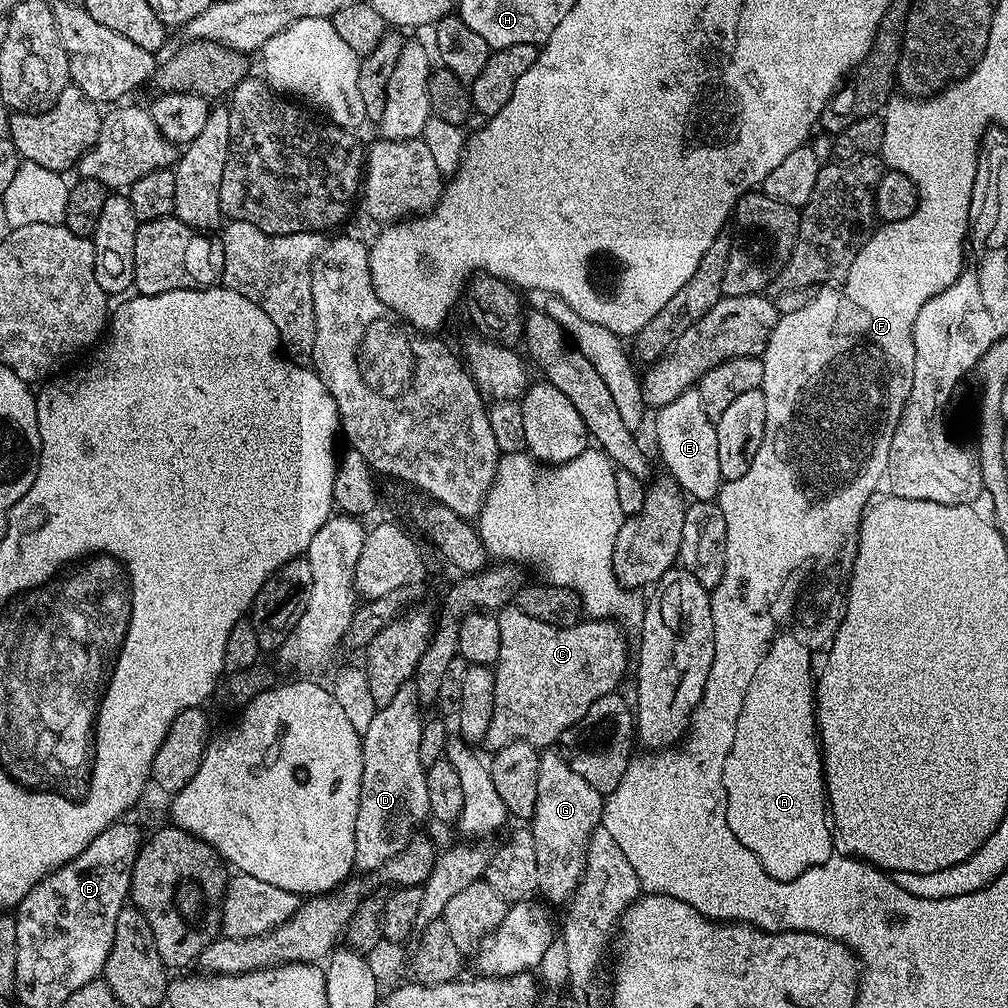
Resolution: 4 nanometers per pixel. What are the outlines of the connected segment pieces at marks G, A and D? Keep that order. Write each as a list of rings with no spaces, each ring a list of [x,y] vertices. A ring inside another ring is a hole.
[[[556,750],[540,752],[538,802],[530,827],[534,838],[534,854],[538,857],[539,895],[549,905],[564,906],[572,899],[580,884],[584,863],[588,860],[588,843],[592,831],[602,824],[605,797],[594,790],[594,786],[590,786],[582,774],[576,773],[559,751],[552,751]]]
[[[777,635],[758,662],[758,670],[754,670],[754,678],[750,678],[750,690],[746,690],[742,714],[738,714],[734,746],[730,746],[722,782],[730,830],[734,830],[734,838],[758,858],[770,878],[793,880],[806,870],[819,868],[833,859],[834,828],[826,803],[824,762],[816,726],[814,668],[812,672],[812,656],[798,637]]]
[[[405,686],[402,690],[398,690],[398,694],[394,694],[392,701],[384,708],[377,708],[374,718],[370,722],[370,726],[362,734],[362,786],[360,787],[360,805],[358,806],[358,822],[354,826],[354,858],[356,859],[356,868],[359,871],[375,873],[386,862],[390,862],[390,858],[394,858],[402,850],[406,850],[406,846],[417,835],[420,823],[425,819],[429,819],[428,799],[426,798],[426,769],[422,766],[422,757],[418,754],[418,749],[422,743],[422,726],[424,720],[422,715],[422,705],[416,699],[415,687]]]

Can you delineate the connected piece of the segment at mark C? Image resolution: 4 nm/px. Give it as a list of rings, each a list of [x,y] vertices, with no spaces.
[[[505,606],[499,609],[496,616],[498,622],[498,634],[500,635],[500,645],[498,646],[498,658],[494,665],[496,676],[496,685],[494,686],[494,712],[493,718],[490,720],[489,729],[482,741],[483,747],[488,747],[489,750],[495,750],[502,746],[510,746],[510,742],[526,742],[533,744],[537,750],[547,749],[549,746],[561,739],[568,729],[580,721],[582,714],[586,714],[586,710],[590,710],[590,706],[594,706],[594,702],[598,702],[598,698],[602,698],[606,694],[617,691],[621,686],[620,679],[624,676],[624,671],[629,671],[630,668],[630,652],[628,656],[628,644],[624,641],[625,633],[622,631],[619,623],[610,620],[597,620],[595,618],[585,619],[579,624],[570,626],[569,628],[555,628],[546,622],[538,622],[538,618],[530,618],[530,614],[522,614],[522,610],[515,606]]]

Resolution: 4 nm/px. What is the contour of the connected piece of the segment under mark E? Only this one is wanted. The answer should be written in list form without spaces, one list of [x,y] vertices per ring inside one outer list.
[[[688,389],[666,406],[657,411],[656,440],[658,450],[668,466],[667,471],[679,485],[681,491],[695,500],[713,500],[719,495],[722,483],[719,469],[718,438],[715,423],[709,418],[702,406],[700,393],[697,389]]]

